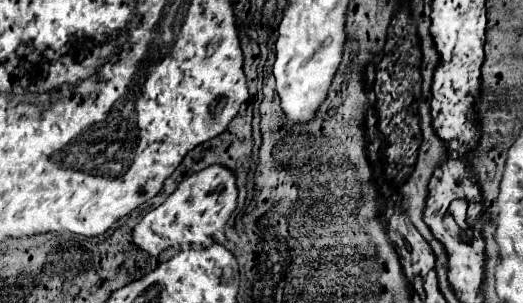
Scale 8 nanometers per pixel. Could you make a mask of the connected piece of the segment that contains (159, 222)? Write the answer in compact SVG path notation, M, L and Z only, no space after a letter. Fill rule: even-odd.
M211 164L205 170L183 178L161 206L149 210L141 218L133 228L133 242L151 256L159 256L175 244L187 244L193 248L203 246L215 236L215 232L225 228L229 216L237 208L237 194L235 172L221 164Z

